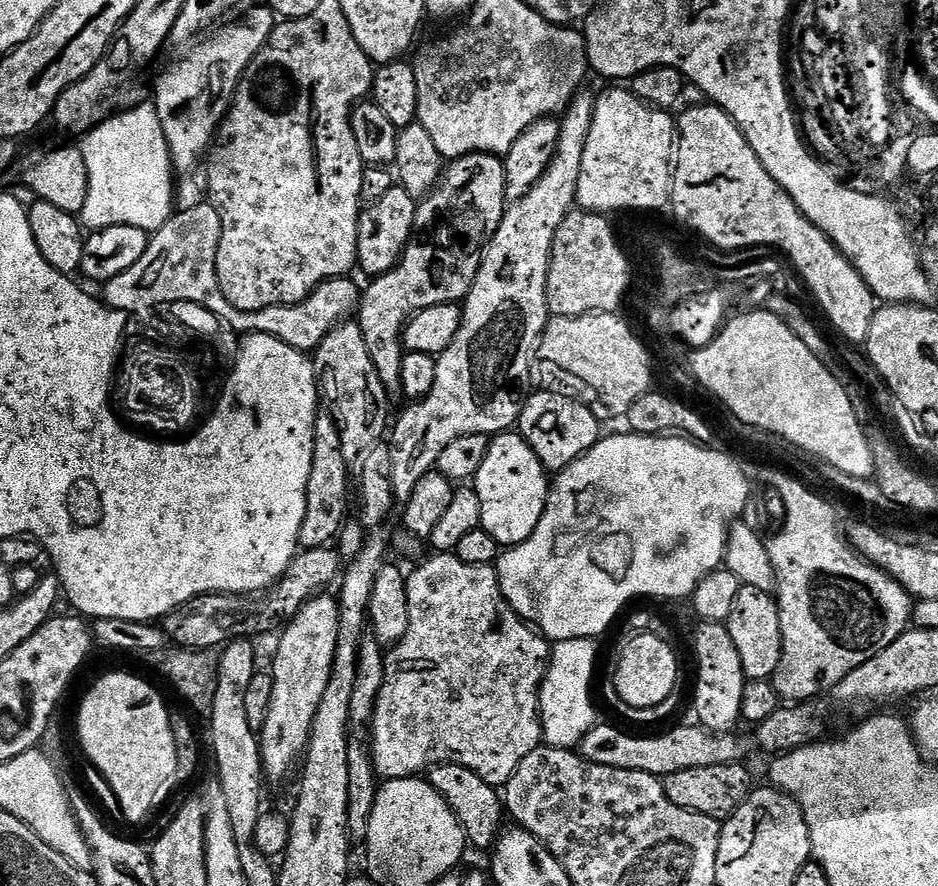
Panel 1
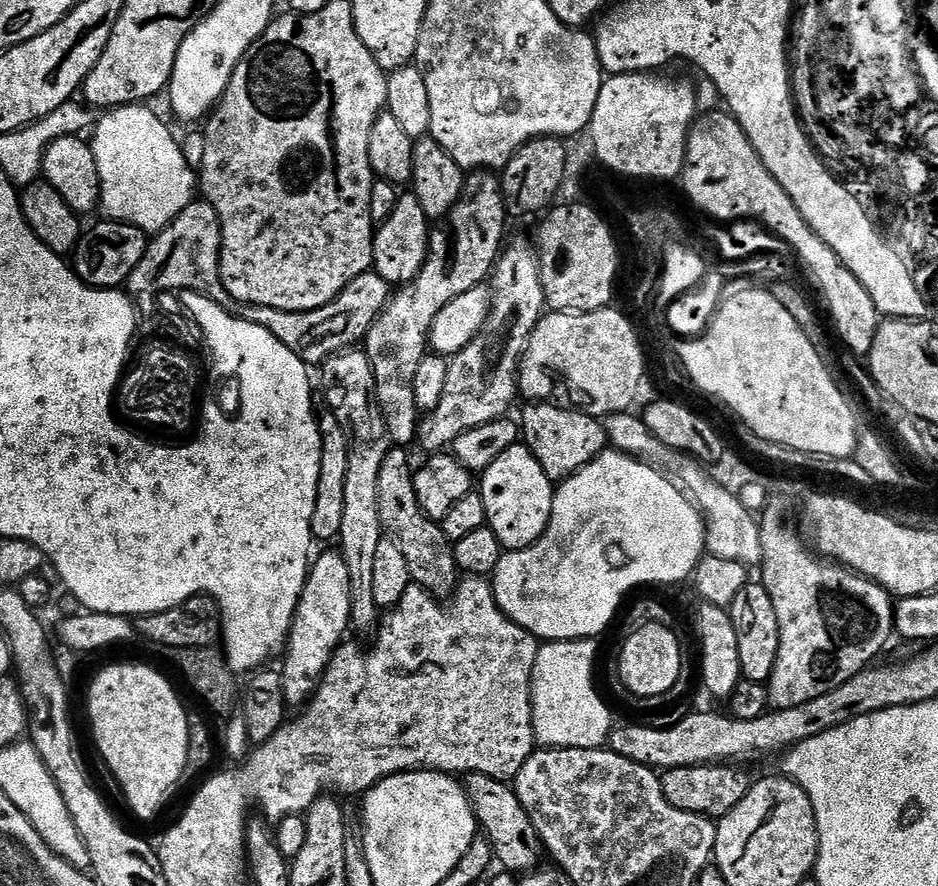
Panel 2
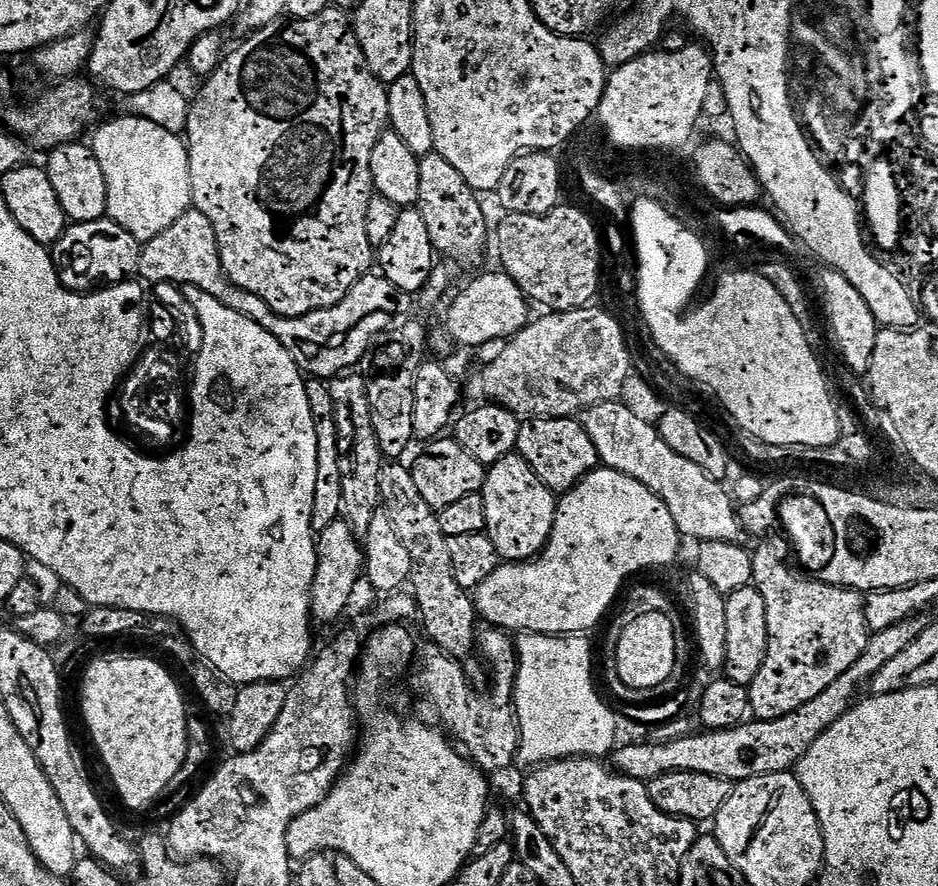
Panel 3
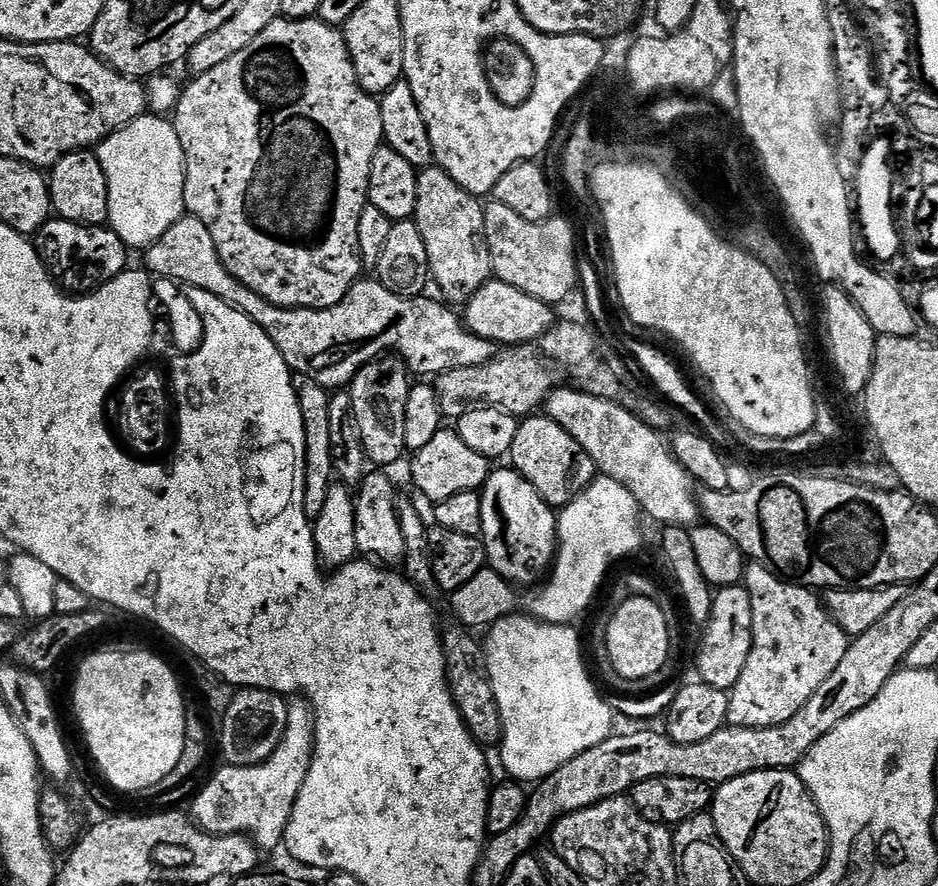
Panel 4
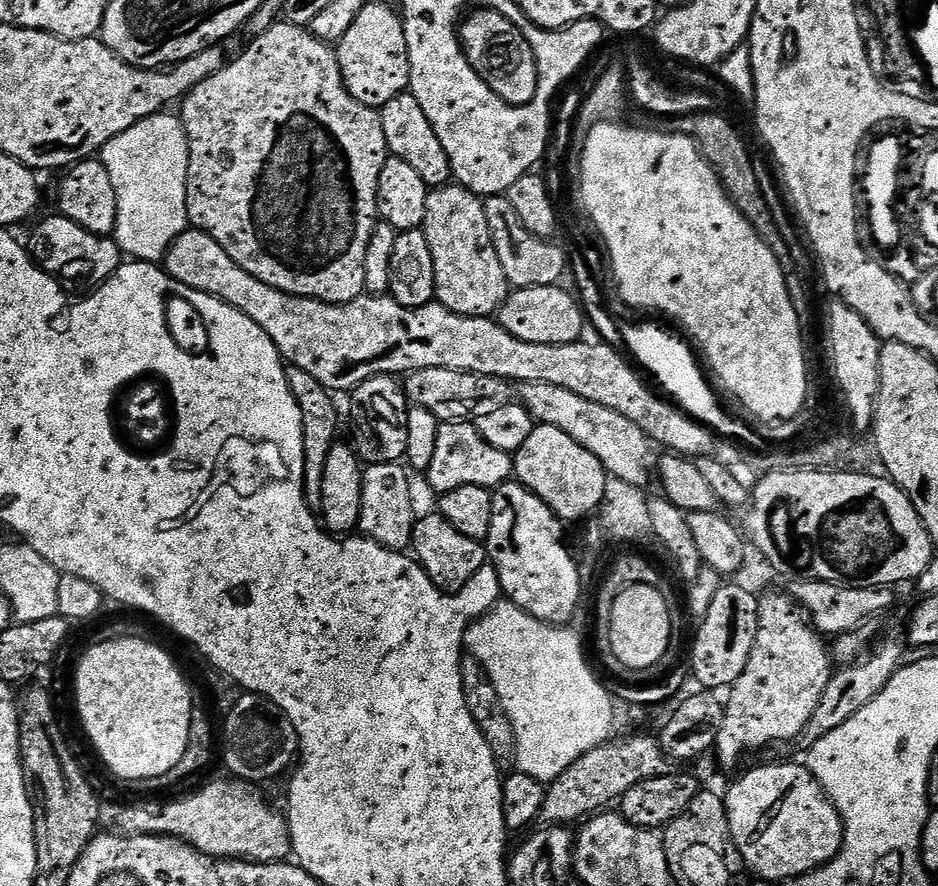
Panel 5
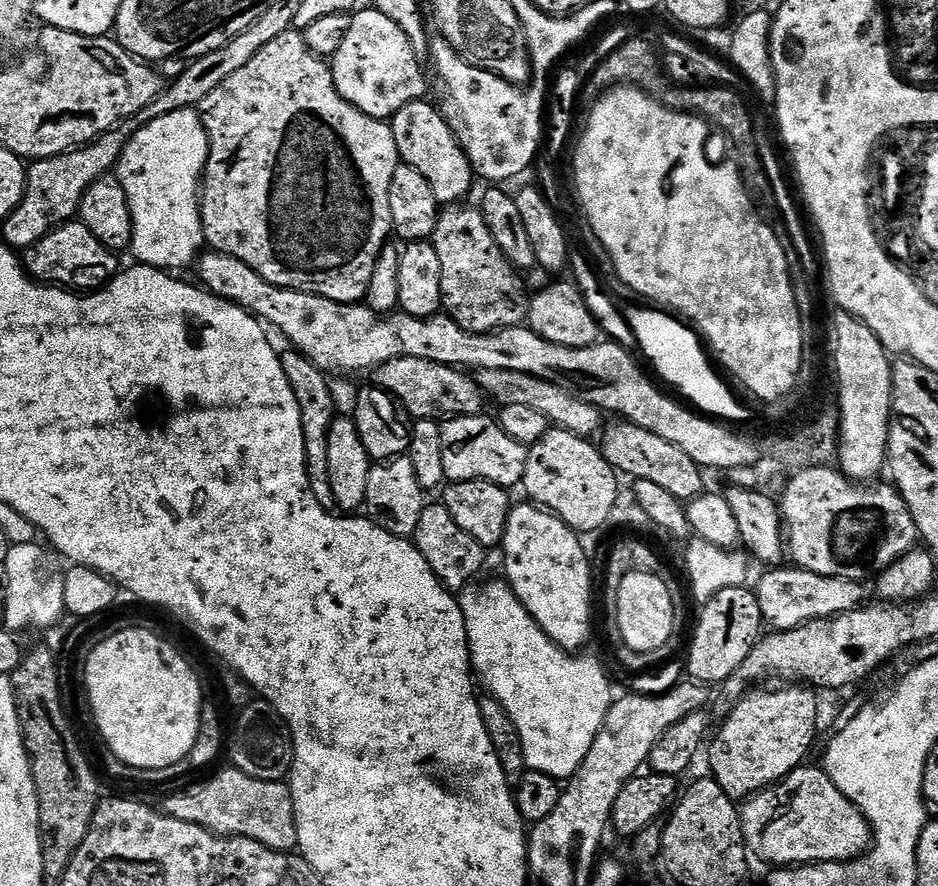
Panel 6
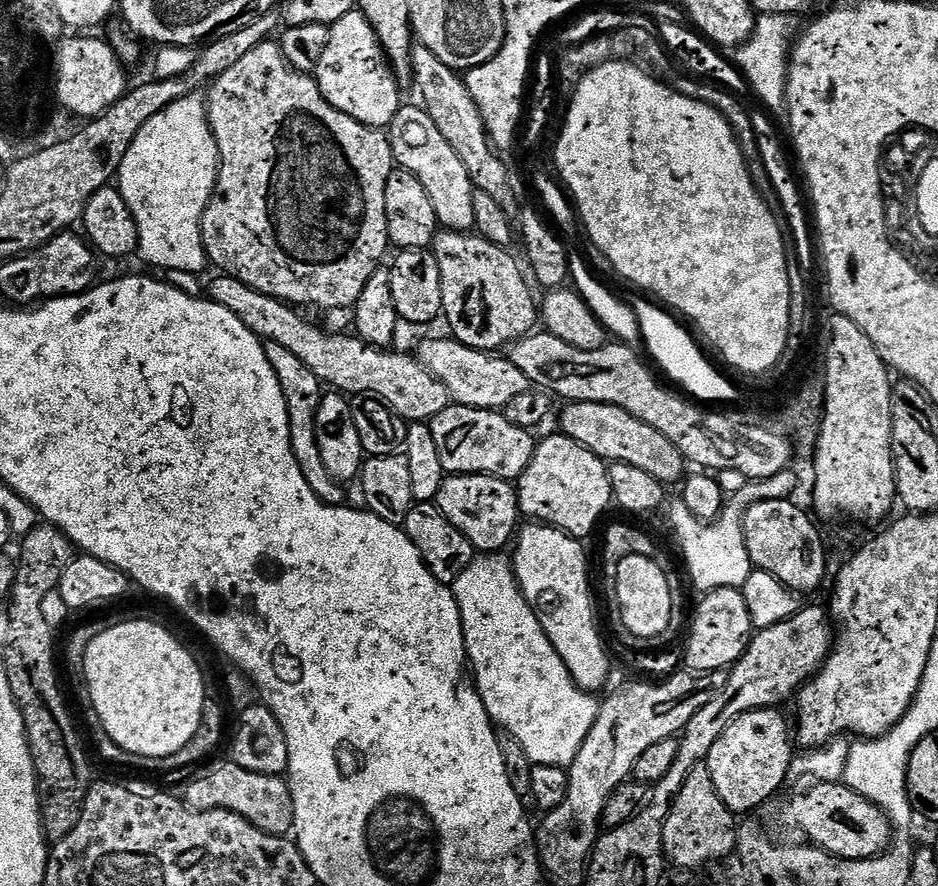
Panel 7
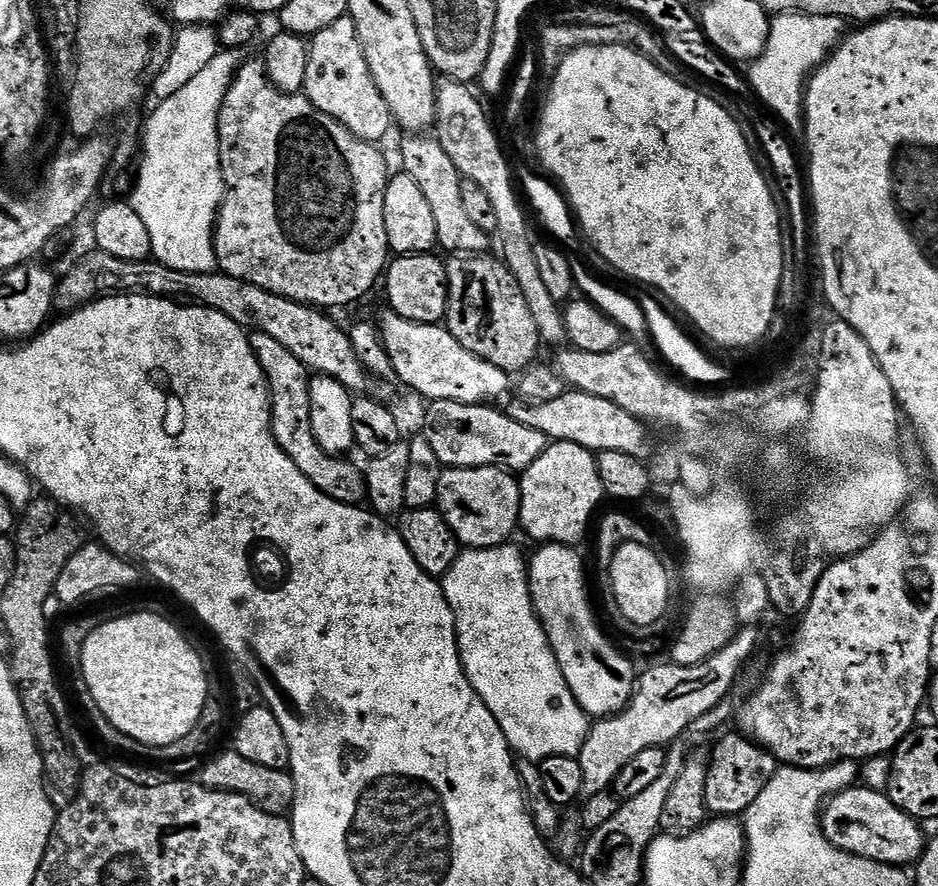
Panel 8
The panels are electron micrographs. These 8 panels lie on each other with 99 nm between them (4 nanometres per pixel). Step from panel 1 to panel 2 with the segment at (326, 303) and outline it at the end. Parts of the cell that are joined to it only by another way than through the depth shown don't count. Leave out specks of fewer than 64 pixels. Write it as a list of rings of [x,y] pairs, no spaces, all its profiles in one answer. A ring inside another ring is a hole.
[[[369,270],[350,281],[326,306],[312,312],[284,312],[268,307],[247,305],[244,317],[264,329],[270,330],[298,359],[309,366],[323,365],[329,356],[351,349],[363,341],[377,316],[387,306],[390,286]]]

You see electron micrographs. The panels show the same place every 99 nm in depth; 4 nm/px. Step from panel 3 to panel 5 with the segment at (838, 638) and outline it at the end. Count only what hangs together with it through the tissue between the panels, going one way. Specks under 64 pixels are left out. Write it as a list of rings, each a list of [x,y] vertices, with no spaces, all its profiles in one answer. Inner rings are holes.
[[[768,592],[759,597],[759,602],[760,629],[754,638],[754,650],[750,650],[746,670],[727,689],[722,728],[714,747],[714,755],[724,768],[734,767],[747,752],[760,752],[767,744],[799,738],[834,675],[834,661],[825,637],[812,627],[791,595]]]

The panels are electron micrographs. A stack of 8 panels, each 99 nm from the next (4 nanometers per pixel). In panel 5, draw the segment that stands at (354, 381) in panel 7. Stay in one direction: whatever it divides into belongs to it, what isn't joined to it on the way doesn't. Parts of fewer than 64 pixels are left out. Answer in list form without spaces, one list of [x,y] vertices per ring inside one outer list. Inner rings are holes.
[[[427,368],[407,373],[403,377],[402,387],[409,405],[430,410],[430,414],[434,414],[441,422],[472,422],[476,417],[490,414],[514,400],[514,388],[509,381],[445,368]]]

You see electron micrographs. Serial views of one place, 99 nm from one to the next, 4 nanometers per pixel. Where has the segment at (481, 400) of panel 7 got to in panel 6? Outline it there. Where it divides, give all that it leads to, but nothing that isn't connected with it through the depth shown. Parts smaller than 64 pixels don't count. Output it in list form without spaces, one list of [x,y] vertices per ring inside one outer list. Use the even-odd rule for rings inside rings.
[[[486,370],[477,371],[474,380],[485,397],[492,396],[496,406],[527,406],[529,410],[538,410],[538,414],[548,419],[549,425],[563,428],[565,432],[572,432],[575,436],[593,437],[593,433],[597,433],[601,427],[602,414],[598,408],[573,396],[564,388],[534,378],[530,374],[518,374],[518,370]]]

